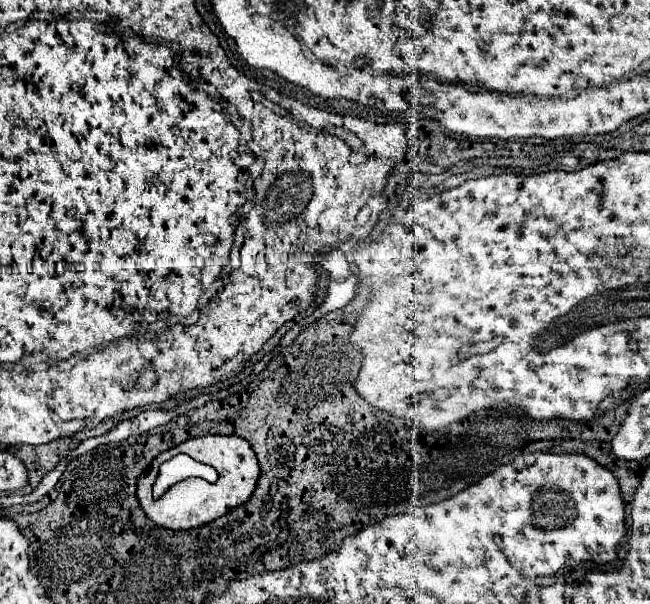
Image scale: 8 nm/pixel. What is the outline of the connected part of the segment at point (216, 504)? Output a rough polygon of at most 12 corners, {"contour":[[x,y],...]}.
{"contour":[[238,436],[192,438],[170,450],[218,472],[154,499],[164,456],[140,476],[142,510],[170,530],[198,528],[248,502],[260,466]]}

